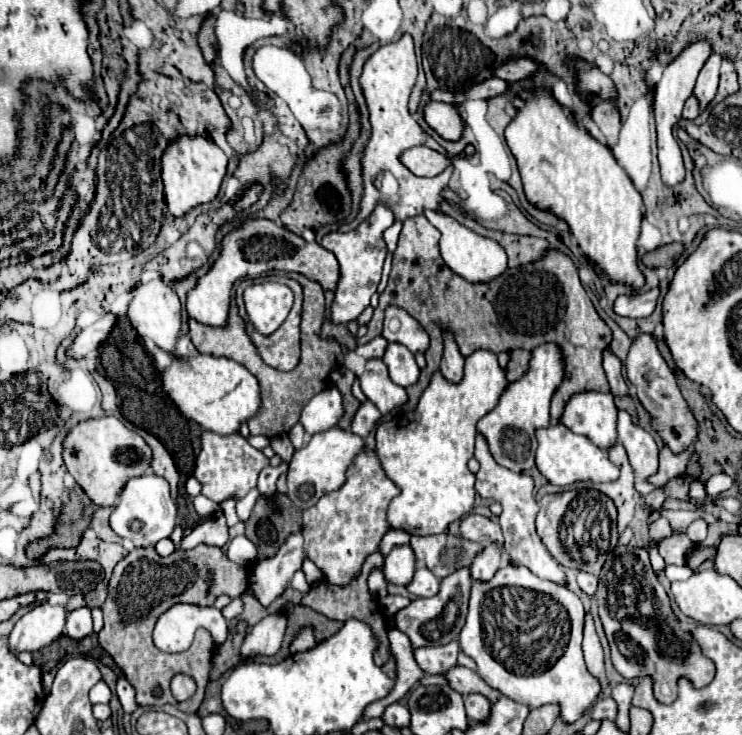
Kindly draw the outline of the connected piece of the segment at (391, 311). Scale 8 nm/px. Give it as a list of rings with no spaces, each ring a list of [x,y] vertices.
[[[387,307],[385,309],[385,323],[383,323],[383,337],[387,341],[395,341],[405,345],[411,353],[425,351],[429,347],[429,337],[425,329],[401,307]]]

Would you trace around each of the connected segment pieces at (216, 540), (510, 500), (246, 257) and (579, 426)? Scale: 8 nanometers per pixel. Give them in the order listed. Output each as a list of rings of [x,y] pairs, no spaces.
[[[217,511],[213,517],[209,517],[207,521],[199,523],[197,527],[193,527],[193,531],[183,537],[181,547],[191,549],[199,543],[205,545],[215,545],[215,547],[223,547],[229,541],[229,533],[227,533],[227,523],[225,523],[225,515],[221,511]]]
[[[477,435],[477,445],[475,445],[475,457],[481,463],[481,469],[477,473],[477,483],[475,489],[481,497],[485,499],[495,499],[497,503],[501,503],[503,513],[499,517],[499,525],[503,529],[503,537],[505,537],[505,551],[509,553],[509,557],[515,563],[521,563],[525,567],[529,567],[537,577],[541,579],[551,579],[555,583],[565,585],[565,575],[561,573],[561,569],[557,567],[557,563],[553,561],[553,557],[549,555],[549,551],[545,549],[545,545],[541,543],[537,531],[535,531],[535,517],[537,517],[537,503],[533,497],[533,479],[529,475],[523,473],[513,473],[505,467],[499,467],[495,463],[495,459],[491,457],[487,443],[483,439],[483,435]]]
[[[247,219],[233,231],[223,235],[219,259],[211,265],[211,269],[197,279],[197,285],[187,293],[187,313],[191,319],[221,327],[225,325],[229,313],[229,299],[235,281],[241,277],[259,277],[269,271],[295,271],[305,275],[311,281],[317,281],[323,289],[335,291],[339,279],[339,263],[335,255],[323,249],[319,243],[309,243],[303,237],[295,235],[283,225],[277,225],[269,219]]]
[[[581,391],[563,407],[561,423],[573,433],[589,437],[597,447],[609,449],[617,441],[617,407],[611,393]]]

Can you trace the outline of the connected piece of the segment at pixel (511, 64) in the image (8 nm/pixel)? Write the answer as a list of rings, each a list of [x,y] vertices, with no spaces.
[[[509,59],[501,67],[497,67],[493,71],[493,75],[497,75],[499,79],[505,79],[505,81],[519,81],[519,79],[533,75],[535,69],[537,67],[531,59]]]

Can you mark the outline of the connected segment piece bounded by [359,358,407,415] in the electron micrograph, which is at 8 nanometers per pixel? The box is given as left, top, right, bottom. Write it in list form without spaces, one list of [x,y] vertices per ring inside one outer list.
[[[382,359],[367,361],[363,375],[359,375],[359,383],[361,391],[377,405],[383,415],[407,401],[405,389],[389,379],[389,371]]]

